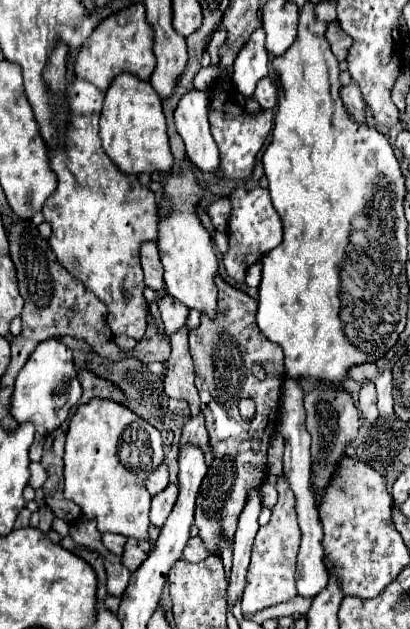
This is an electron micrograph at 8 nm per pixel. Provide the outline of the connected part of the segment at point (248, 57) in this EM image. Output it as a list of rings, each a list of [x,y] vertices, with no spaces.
[[[258,29],[252,33],[250,41],[236,57],[234,75],[232,75],[232,81],[236,89],[246,97],[246,109],[252,111],[252,115],[260,111],[260,103],[256,103],[254,99],[254,89],[256,83],[268,75],[268,63],[270,59],[264,49],[264,29]]]

